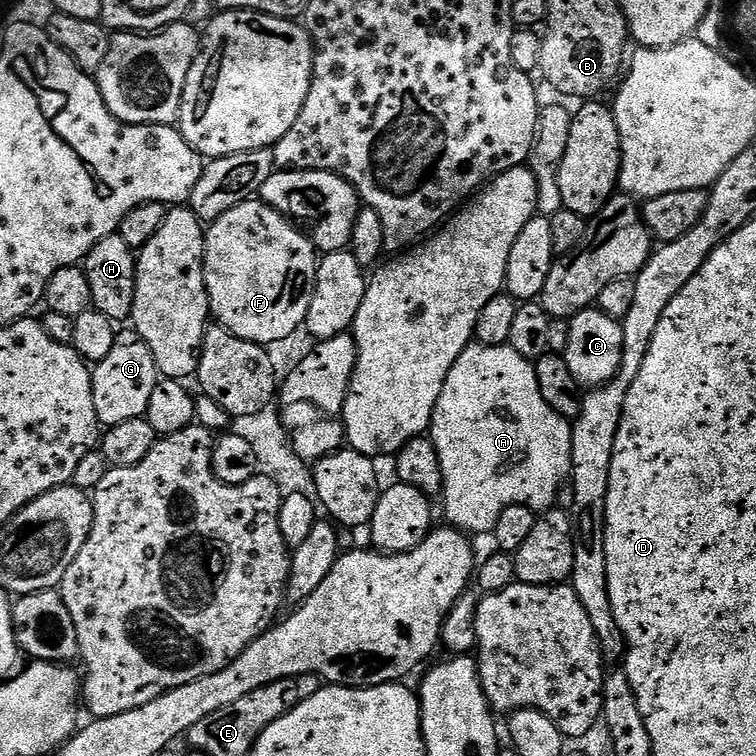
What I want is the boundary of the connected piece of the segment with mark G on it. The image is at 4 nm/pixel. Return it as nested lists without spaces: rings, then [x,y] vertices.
[[[117,331],[110,354],[106,354],[106,358],[102,358],[102,362],[98,362],[92,368],[94,410],[101,425],[104,426],[147,417],[150,394],[154,394],[154,386],[158,379],[154,354],[150,354],[150,346],[146,346],[146,342],[136,331],[127,331]]]

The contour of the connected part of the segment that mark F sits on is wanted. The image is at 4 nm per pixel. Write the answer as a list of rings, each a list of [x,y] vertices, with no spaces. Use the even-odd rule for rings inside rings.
[[[253,198],[226,210],[222,218],[207,225],[204,238],[204,281],[208,291],[210,312],[219,327],[228,329],[238,338],[255,344],[273,346],[279,340],[301,331],[314,294],[318,252],[311,239],[304,236],[285,218],[259,198]]]

